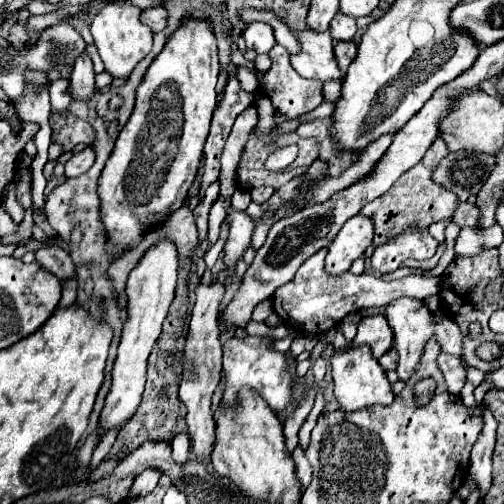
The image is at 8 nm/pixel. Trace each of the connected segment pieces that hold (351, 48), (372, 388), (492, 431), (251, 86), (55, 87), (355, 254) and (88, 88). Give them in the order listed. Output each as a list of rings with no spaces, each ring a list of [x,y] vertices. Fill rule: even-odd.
[[[340,41],[334,45],[334,55],[336,61],[338,61],[338,69],[340,69],[342,77],[344,77],[348,65],[354,61],[354,57],[357,55],[356,45],[352,41]]]
[[[346,347],[342,351],[334,351],[332,377],[334,377],[334,395],[342,411],[358,411],[358,409],[372,407],[372,405],[392,405],[394,403],[392,385],[386,379],[386,373],[378,365],[378,361],[372,359],[372,351],[368,351],[368,347],[360,347],[360,349]]]
[[[482,405],[482,431],[470,451],[470,473],[476,477],[482,495],[490,489],[492,481],[492,451],[496,443],[496,419],[488,405]]]
[[[240,67],[238,69],[238,81],[240,81],[240,85],[242,85],[242,89],[246,91],[246,93],[256,93],[258,91],[258,81],[256,81],[256,75],[252,73],[252,71],[248,71],[246,67]]]
[[[56,81],[50,87],[50,99],[52,99],[52,113],[68,113],[72,95],[68,93],[68,81]]]
[[[362,215],[348,219],[328,247],[324,271],[328,275],[340,275],[348,271],[350,265],[364,255],[370,243],[372,243],[372,221]]]
[[[80,55],[74,63],[74,71],[70,75],[70,91],[80,101],[90,101],[94,95],[94,69],[88,55]]]

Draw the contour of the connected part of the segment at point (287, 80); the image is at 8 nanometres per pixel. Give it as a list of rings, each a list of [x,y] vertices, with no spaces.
[[[274,45],[268,55],[272,59],[272,67],[264,75],[262,93],[272,99],[274,109],[292,119],[314,111],[324,101],[324,83],[304,79],[292,71],[290,55],[282,45]]]

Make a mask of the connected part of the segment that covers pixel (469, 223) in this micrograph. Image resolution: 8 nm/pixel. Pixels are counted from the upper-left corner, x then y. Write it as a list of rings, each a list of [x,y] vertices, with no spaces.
[[[460,203],[456,209],[456,215],[452,215],[452,221],[460,227],[478,227],[480,225],[480,211],[472,203]]]

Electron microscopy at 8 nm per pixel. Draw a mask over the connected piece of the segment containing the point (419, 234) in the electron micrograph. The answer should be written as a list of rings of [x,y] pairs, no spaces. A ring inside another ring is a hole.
[[[414,231],[396,237],[396,241],[390,241],[382,247],[378,247],[372,253],[372,271],[376,275],[386,275],[402,267],[404,261],[416,259],[416,261],[426,261],[432,259],[436,253],[438,241],[428,235],[428,231]]]

